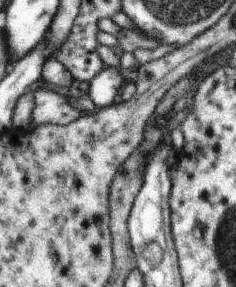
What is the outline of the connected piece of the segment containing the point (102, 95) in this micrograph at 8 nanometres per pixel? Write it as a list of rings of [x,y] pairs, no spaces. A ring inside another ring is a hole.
[[[115,67],[105,68],[97,73],[89,83],[89,92],[91,100],[94,102],[97,110],[109,107],[112,102],[118,101],[119,88],[127,81],[128,76],[123,71]]]

